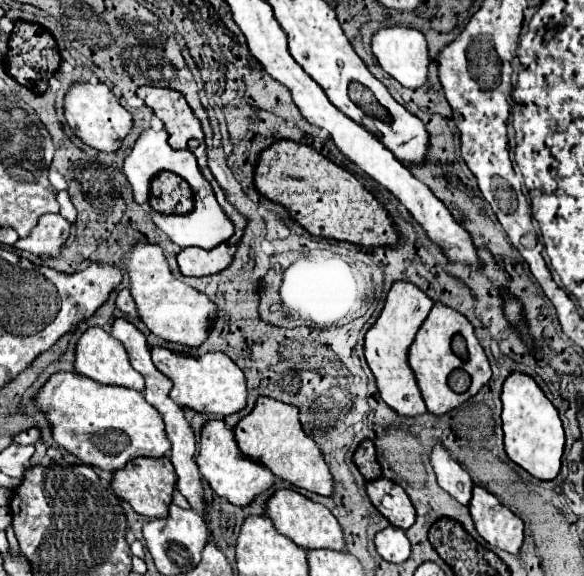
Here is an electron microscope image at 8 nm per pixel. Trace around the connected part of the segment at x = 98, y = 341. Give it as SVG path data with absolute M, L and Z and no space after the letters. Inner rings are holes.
M88 327L86 333L78 339L76 353L74 353L74 371L104 385L120 385L136 391L144 389L144 377L130 367L124 345L116 341L112 335L108 335L102 327Z

